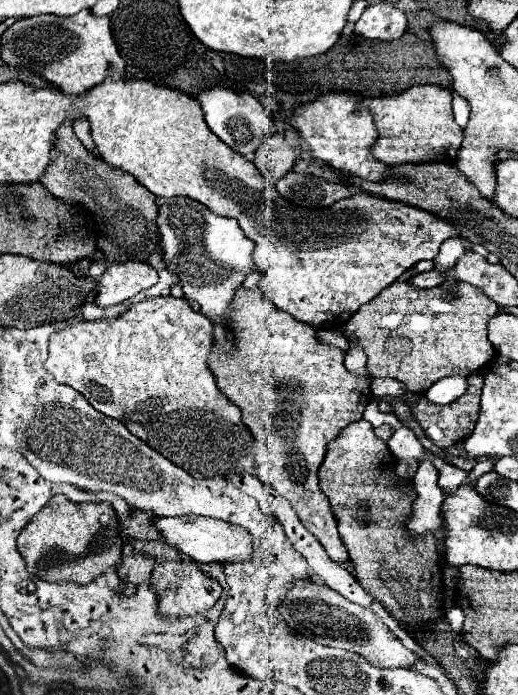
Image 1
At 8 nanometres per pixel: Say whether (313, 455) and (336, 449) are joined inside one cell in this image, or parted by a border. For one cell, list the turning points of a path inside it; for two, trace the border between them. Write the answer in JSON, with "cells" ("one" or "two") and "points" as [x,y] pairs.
{"cells":"two","points":[[339,531],[337,519],[331,510],[329,499],[319,486],[319,468],[323,463],[327,444],[334,440],[343,428],[363,419]]}

